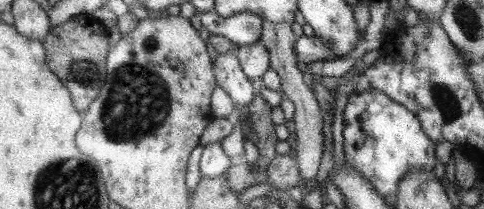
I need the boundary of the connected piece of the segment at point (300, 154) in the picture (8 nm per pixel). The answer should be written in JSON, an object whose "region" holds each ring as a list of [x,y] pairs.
{"region":[[[263,18],[260,32],[260,43],[265,47],[269,56],[269,67],[280,79],[280,92],[285,95],[295,107],[293,114],[293,124],[295,134],[295,160],[300,172],[301,178],[305,180],[315,179],[319,160],[323,154],[323,122],[322,113],[313,96],[312,90],[305,85],[303,74],[297,69],[297,59],[295,59],[295,51],[293,44],[297,40],[290,28],[291,24],[286,22],[271,22]]]}

